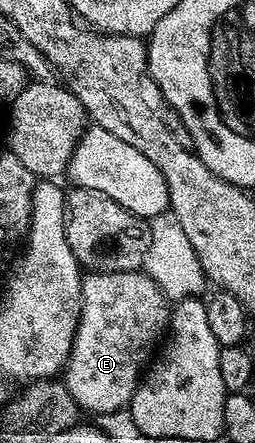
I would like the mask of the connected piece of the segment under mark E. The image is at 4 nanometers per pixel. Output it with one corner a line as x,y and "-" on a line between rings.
144,271
86,272
82,276
81,314
77,320
77,330
69,359
65,362
63,370
65,386
67,391
71,391
78,410
85,412
86,409
89,413
100,415
114,413
128,406
129,400
133,398
133,392
137,389
138,381
142,380
143,370
150,364
163,334
169,328
170,312
170,302
165,300
159,286

